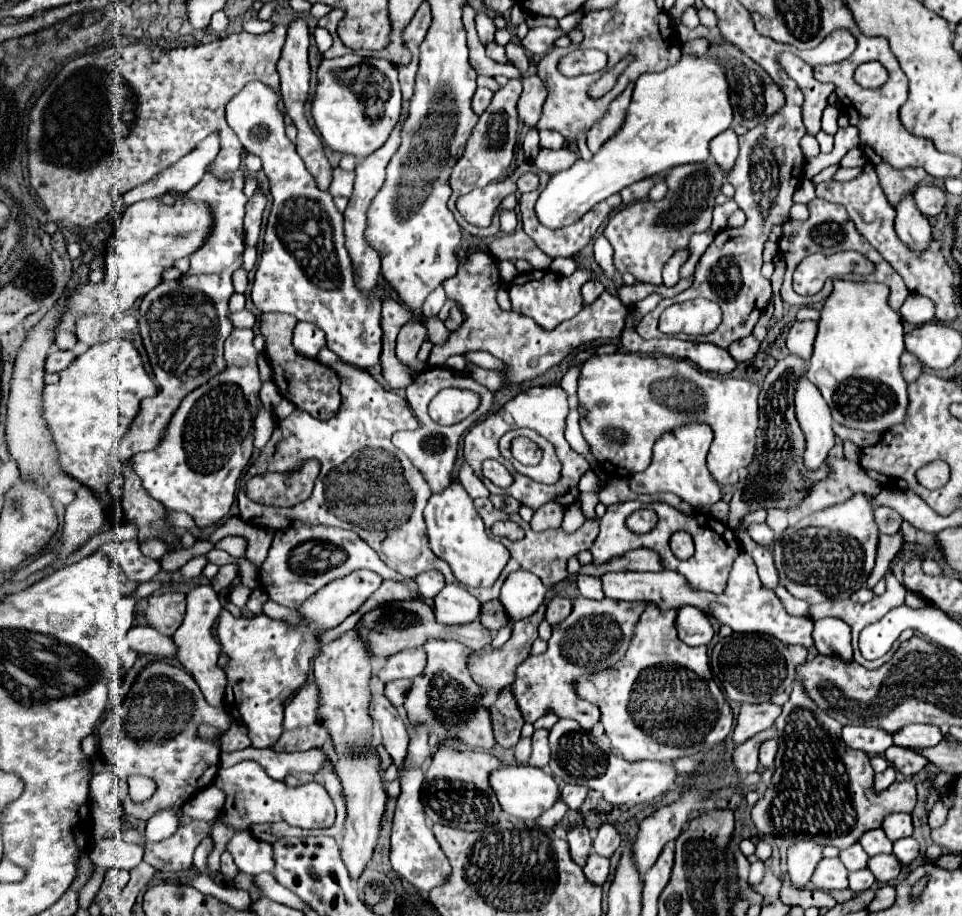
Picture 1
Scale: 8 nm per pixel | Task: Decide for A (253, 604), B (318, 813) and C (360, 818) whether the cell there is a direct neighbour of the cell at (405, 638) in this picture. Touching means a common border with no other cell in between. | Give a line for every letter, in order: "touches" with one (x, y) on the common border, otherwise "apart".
A: apart
B: apart
C: touches (363, 641)

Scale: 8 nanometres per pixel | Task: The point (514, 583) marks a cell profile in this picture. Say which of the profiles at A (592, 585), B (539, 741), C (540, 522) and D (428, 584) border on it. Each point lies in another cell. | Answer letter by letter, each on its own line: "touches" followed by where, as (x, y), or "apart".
A: apart
B: apart
C: apart
D: apart

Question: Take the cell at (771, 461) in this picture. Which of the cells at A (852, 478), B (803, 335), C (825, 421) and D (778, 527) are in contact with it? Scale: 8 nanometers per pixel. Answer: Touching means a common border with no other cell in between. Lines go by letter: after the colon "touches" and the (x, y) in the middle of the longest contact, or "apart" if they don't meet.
A: touches (819, 481)
B: touches (799, 358)
C: touches (802, 429)
D: touches (777, 507)

